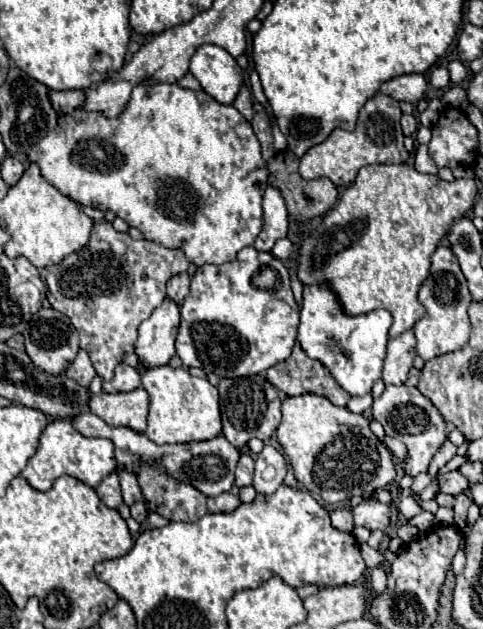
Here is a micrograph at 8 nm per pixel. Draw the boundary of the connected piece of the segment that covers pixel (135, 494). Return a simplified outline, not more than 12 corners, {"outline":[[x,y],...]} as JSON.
{"outline":[[119,470],[123,502],[127,506],[141,502],[137,478]]}

